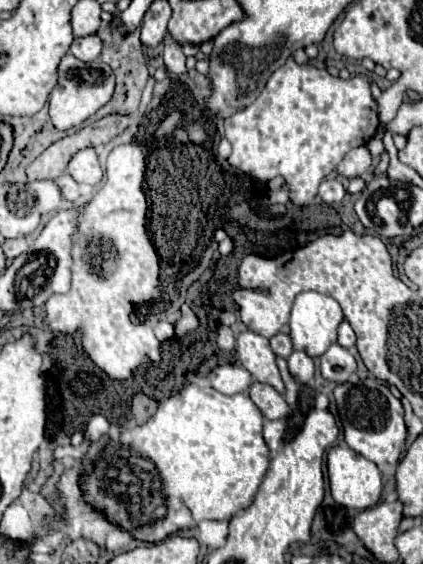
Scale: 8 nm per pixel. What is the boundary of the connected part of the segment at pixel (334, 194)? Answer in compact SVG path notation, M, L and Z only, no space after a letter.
M330 178L330 180L324 180L320 184L320 198L326 202L326 204L334 204L334 202L340 202L346 194L344 186L336 180L336 178Z

